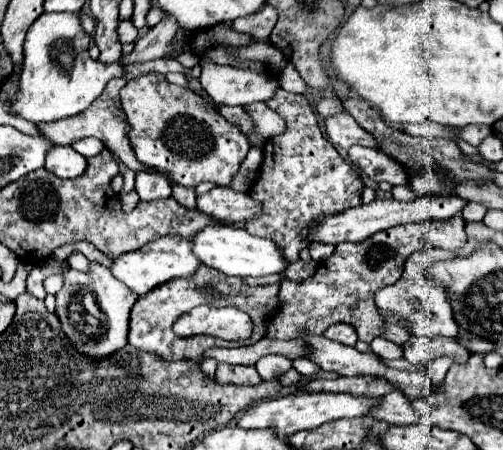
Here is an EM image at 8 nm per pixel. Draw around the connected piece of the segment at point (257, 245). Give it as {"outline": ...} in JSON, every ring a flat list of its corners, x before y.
{"outline":[[207,226,193,240,193,252,201,258,201,262,209,268,215,268,227,276,267,276,267,274,283,274,287,268,287,258,281,248,269,238,251,236,243,228,231,226]]}

